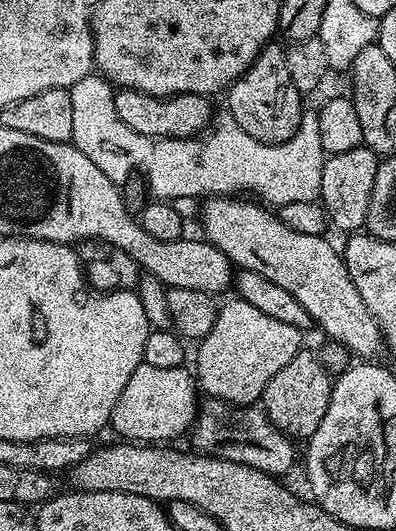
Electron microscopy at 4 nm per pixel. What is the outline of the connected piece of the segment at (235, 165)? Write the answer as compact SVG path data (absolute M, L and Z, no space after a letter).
M92 74L81 78L81 82L77 82L70 88L71 97L73 98L73 134L71 135L70 143L74 144L77 150L81 150L81 154L85 154L85 158L89 158L89 162L93 162L93 166L97 166L97 170L101 170L101 174L105 174L105 178L112 180L114 184L120 186L126 185L125 182L139 171L143 175L143 180L147 183L147 188L152 192L152 197L158 198L163 202L180 202L186 196L203 196L202 198L214 198L216 196L226 196L228 194L250 194L252 197L258 198L264 205L280 206L291 202L309 202L319 200L319 191L321 190L321 170L323 169L323 162L325 153L321 146L321 130L319 129L319 113L315 110L304 111L297 134L293 134L293 138L289 138L280 144L266 144L257 138L253 138L253 134L245 134L245 130L241 130L241 126L237 126L237 122L231 117L230 112L220 111L219 116L216 115L212 119L210 125L203 129L197 136L190 136L189 138L181 138L180 140L156 140L153 136L146 136L145 134L137 134L137 130L129 130L129 126L125 126L125 122L121 122L121 118L117 118L117 110L115 109L115 101L113 99L113 85L111 81L107 80L101 75Z

